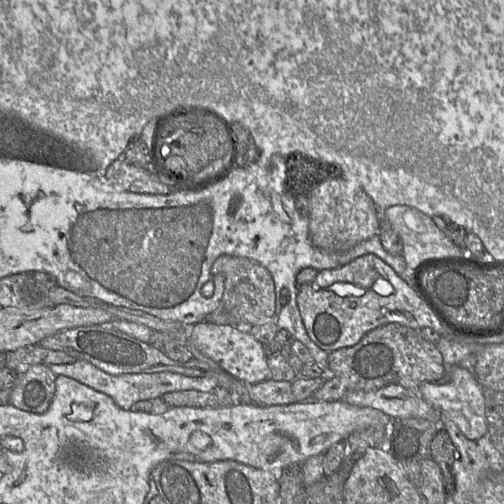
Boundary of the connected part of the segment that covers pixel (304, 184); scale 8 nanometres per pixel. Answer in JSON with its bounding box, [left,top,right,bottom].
[286,154,338,196]

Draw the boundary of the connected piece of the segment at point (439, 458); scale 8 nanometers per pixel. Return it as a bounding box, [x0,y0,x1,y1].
[430,428,455,496]

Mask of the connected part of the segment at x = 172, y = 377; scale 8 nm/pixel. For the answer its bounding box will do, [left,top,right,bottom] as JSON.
[48,361,218,410]

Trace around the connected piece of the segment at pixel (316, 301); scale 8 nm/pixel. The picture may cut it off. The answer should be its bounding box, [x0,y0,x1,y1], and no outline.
[297,254,453,353]

